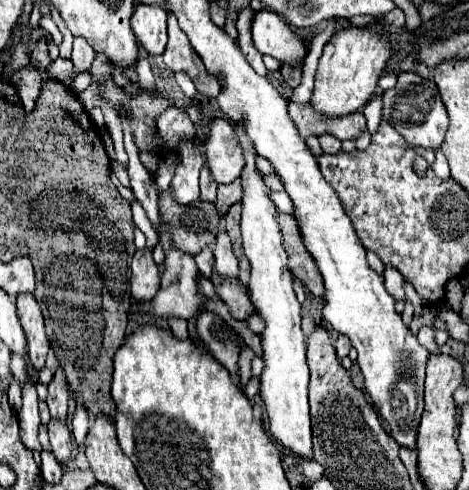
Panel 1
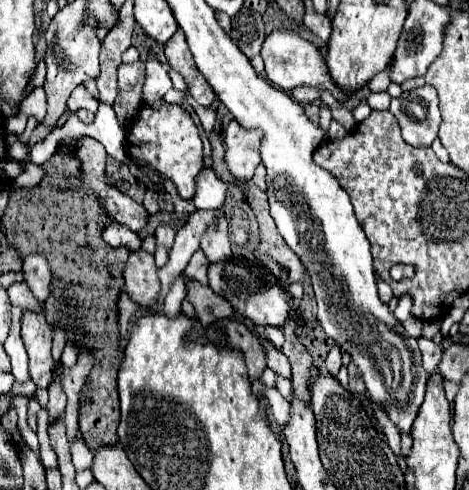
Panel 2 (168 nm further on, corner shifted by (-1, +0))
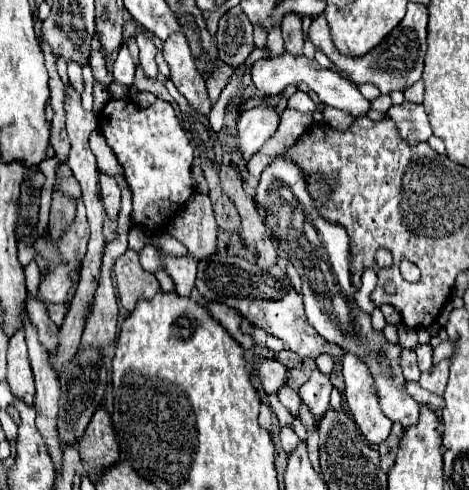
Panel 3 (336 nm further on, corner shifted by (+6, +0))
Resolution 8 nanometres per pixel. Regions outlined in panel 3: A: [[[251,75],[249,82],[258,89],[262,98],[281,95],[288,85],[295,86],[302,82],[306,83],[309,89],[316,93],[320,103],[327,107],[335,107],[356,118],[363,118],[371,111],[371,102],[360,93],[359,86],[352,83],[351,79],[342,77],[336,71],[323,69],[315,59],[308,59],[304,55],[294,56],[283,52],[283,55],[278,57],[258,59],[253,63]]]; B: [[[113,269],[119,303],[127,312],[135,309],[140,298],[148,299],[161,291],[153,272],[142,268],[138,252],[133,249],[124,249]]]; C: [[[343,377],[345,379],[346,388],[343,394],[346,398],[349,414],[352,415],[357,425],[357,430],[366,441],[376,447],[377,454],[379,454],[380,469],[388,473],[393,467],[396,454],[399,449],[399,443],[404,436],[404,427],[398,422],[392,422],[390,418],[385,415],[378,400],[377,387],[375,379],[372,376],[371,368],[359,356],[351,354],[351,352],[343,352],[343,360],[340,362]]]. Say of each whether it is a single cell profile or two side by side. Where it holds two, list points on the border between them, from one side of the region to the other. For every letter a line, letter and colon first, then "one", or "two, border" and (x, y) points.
A: one
B: one
C: two, border (393, 422), (389, 434), (375, 446)

